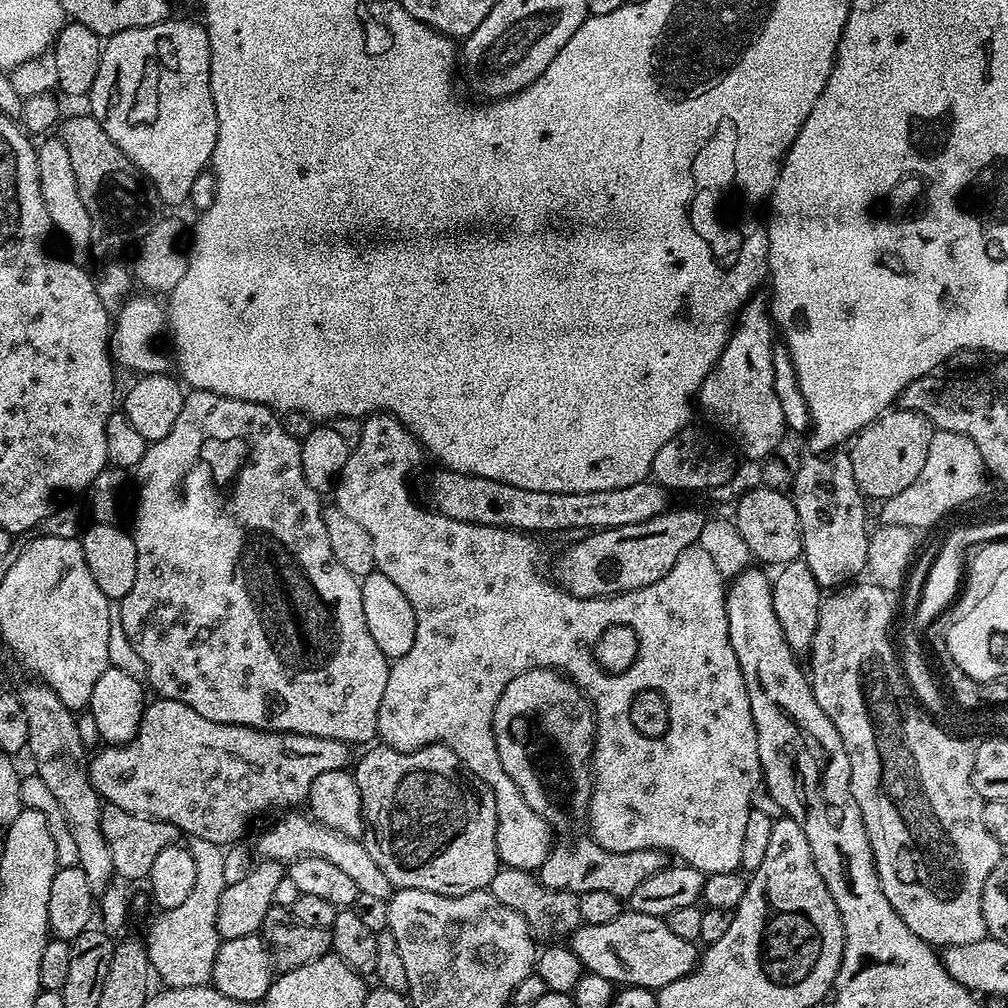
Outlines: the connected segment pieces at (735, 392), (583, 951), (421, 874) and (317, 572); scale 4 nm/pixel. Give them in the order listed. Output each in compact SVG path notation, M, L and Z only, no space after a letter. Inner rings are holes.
M753 298L740 309L732 336L698 393L698 404L700 400L701 406L708 408L709 414L736 439L737 446L757 462L771 457L786 435L782 409L774 392L773 343L769 301Z
M631 910L620 911L618 918L611 922L581 923L570 937L570 947L587 971L610 978L617 986L659 990L690 974L698 963L697 945L673 934L665 917Z
M431 744L413 752L379 747L369 747L369 752L357 762L356 768L354 764L370 858L374 858L382 874L390 878L393 889L430 890L443 896L485 891L502 866L496 849L496 799L490 786L476 777L460 761L456 751L445 744Z
M204 388L189 391L182 402L182 414L178 414L174 427L170 429L170 434L166 434L166 438L161 440L151 441L142 462L138 462L138 466L134 469L134 492L135 488L136 513L132 516L130 531L134 546L138 550L138 570L134 574L134 586L130 586L130 594L126 594L126 598L120 600L122 629L125 630L126 638L129 639L135 653L145 662L146 680L150 688L150 683L152 683L152 688L156 691L155 695L166 700L182 702L186 706L190 706L190 710L202 714L202 718L210 718L210 722L258 728L261 732L293 732L294 734L306 734L318 738L334 738L349 746L364 743L364 745L367 745L369 742L375 741L378 736L378 706L382 706L382 694L386 691L386 678L388 677L390 661L384 657L382 650L378 650L374 638L370 638L370 629L366 626L366 614L362 614L360 580L352 576L350 570L344 569L342 562L338 562L338 558L334 558L334 550L330 550L330 538L326 538L324 508L322 503L320 504L320 500L322 500L321 493L313 490L310 482L306 482L306 478L302 474L300 441L290 438L290 434L286 434L283 419L273 409L258 402L235 400L229 396L208 392Z

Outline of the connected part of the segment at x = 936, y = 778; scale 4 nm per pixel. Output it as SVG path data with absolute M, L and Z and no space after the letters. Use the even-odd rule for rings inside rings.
M875 584L872 588L852 588L852 592L840 592L840 596L829 597L825 595L820 601L820 613L818 614L818 626L814 630L814 642L810 649L812 656L812 672L810 668L810 683L812 693L822 706L826 718L834 722L834 730L842 738L846 746L846 754L850 758L850 790L854 794L854 802L858 802L858 810L862 814L862 822L866 826L866 834L870 838L870 846L874 854L874 862L878 870L882 892L886 898L890 898L890 906L894 906L896 913L918 934L920 940L933 946L947 946L950 944L965 944L966 942L978 942L988 936L988 927L982 914L982 890L986 886L986 878L998 866L1002 855L1002 846L986 830L982 822L982 810L984 800L974 790L972 781L972 753L973 745L967 744L964 740L959 740L956 736L951 736L948 732L943 732L934 721L932 716L926 714L925 709L914 699L909 689L905 673L896 676L896 665L901 662L898 654L892 649L894 646L893 637L884 639L889 632L893 631L894 622L888 619L888 607L894 604L893 597L889 592Z

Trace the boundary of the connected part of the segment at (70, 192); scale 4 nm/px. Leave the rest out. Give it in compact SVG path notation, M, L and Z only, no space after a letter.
M44 138L36 148L38 162L38 190L42 190L42 202L46 202L46 214L53 229L68 243L71 259L84 262L89 259L91 246L91 220L81 195L78 194L77 179L74 178L73 164L70 163L70 152L60 138Z

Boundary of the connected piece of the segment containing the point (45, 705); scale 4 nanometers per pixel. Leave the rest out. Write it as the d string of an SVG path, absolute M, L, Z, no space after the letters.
M43 682L35 683L26 685L18 692L27 716L27 751L32 752L35 775L54 795L66 818L67 829L78 847L77 867L89 879L93 893L98 894L107 889L108 880L115 875L110 848L101 830L104 804L89 778L88 751L82 746L75 713Z

